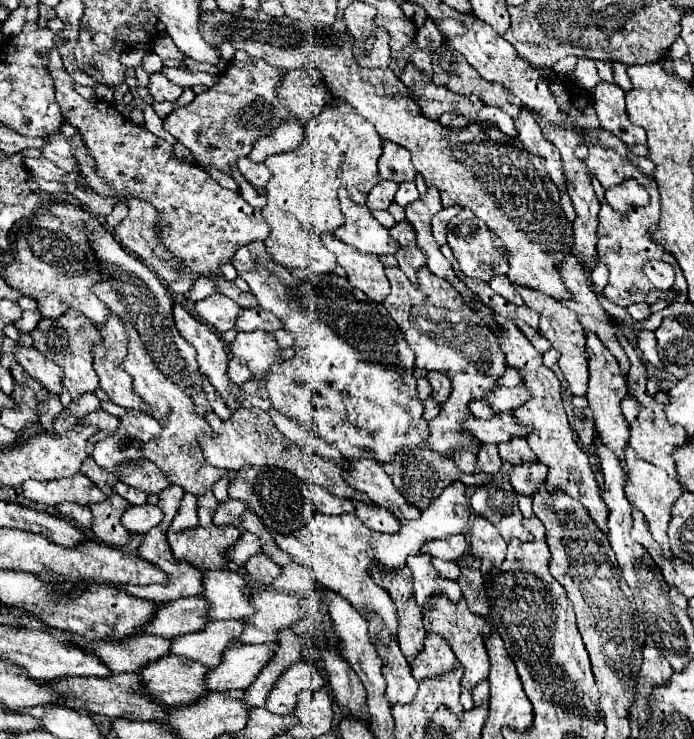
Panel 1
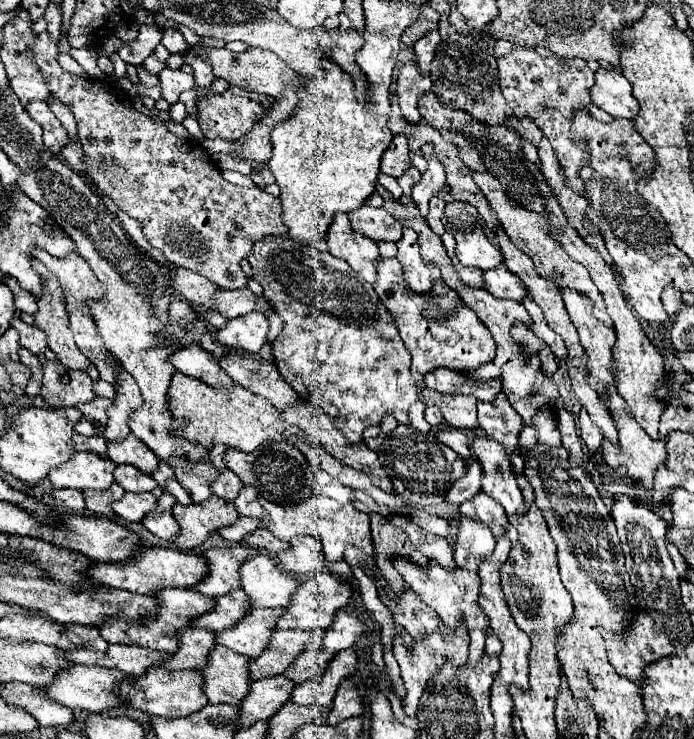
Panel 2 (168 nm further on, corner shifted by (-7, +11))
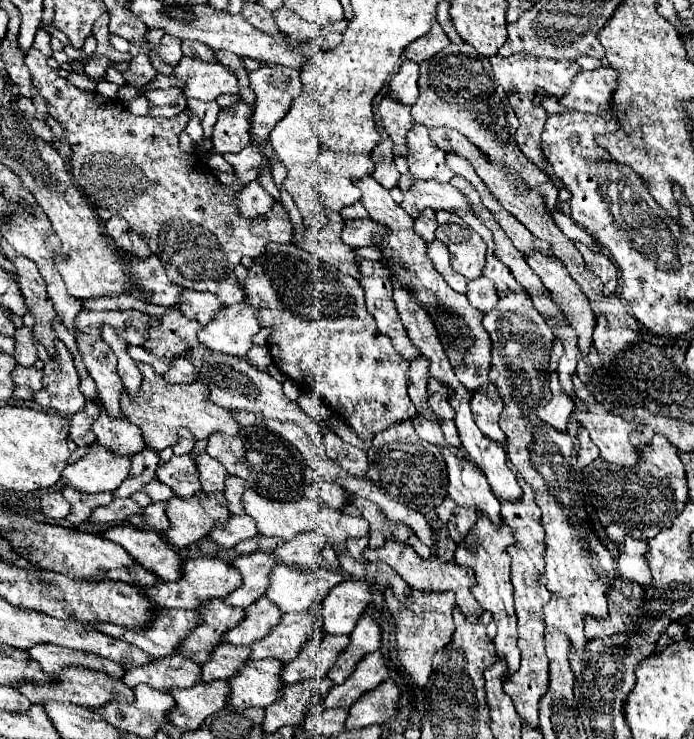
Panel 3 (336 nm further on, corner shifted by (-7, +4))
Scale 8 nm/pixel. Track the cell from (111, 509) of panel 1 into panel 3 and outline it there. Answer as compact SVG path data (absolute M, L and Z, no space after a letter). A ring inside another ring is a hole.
M65 487L63 491L63 497L71 503L71 513L67 517L67 521L79 525L83 521L87 521L93 513L93 509L97 507L103 507L103 505L109 505L113 501L113 495L111 493L81 493L81 491L75 491L71 487Z

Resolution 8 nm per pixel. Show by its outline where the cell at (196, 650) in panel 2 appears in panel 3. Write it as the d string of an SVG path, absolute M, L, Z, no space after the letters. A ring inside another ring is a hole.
M219 643L211 651L209 661L203 663L201 679L205 683L215 681L215 679L225 679L227 681L241 669L241 665L247 661L247 657L249 657L249 647Z

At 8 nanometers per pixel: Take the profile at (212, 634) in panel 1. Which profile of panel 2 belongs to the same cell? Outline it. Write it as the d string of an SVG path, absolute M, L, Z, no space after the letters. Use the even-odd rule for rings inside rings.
M255 608L235 628L217 632L217 642L239 654L257 658L269 646L277 618L283 614L283 608Z

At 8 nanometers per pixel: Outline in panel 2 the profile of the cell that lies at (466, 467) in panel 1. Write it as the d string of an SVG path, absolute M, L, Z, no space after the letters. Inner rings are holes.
M445 428L445 430L441 430L441 432L437 434L437 438L439 438L445 446L449 446L451 450L455 450L461 458L465 458L465 460L471 458L471 438L469 438L465 432L453 430L453 428Z

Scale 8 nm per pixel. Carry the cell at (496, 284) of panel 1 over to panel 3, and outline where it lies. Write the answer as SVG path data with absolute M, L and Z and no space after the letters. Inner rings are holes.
M479 277L467 283L467 299L475 309L483 313L491 311L491 307L495 307L495 303L499 301L495 285L487 277Z

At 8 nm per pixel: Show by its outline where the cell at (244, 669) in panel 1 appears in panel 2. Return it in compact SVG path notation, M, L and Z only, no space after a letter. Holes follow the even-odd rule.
M277 630L267 650L249 666L251 678L271 678L289 668L315 638L313 630Z

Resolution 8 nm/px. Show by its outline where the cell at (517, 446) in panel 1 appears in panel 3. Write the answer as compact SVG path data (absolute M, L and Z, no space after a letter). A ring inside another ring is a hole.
M485 385L483 389L473 393L475 397L471 397L471 411L475 417L477 427L483 431L485 437L497 441L497 443L505 443L505 435L499 427L499 415L503 411L503 399L497 391L495 385Z

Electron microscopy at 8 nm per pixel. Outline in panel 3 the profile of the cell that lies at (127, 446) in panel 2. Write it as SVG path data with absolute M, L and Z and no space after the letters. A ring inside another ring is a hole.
M101 407L99 419L93 423L93 433L97 435L97 443L101 447L111 449L111 453L119 457L133 457L135 453L145 449L145 441L141 437L141 429L133 425L129 419L111 419Z

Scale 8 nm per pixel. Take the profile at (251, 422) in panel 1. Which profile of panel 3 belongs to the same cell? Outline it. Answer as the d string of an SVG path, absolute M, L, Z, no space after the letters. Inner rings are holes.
M139 363L139 369L143 373L141 393L135 399L131 399L127 393L123 393L121 409L131 423L141 427L145 445L149 449L161 451L165 447L173 447L179 441L181 427L189 429L195 439L207 439L209 433L213 433L213 431L221 431L227 435L239 435L239 423L233 419L231 411L211 403L211 399L207 395L209 389L205 383L195 381L189 385L171 385L161 375L157 375L151 365Z

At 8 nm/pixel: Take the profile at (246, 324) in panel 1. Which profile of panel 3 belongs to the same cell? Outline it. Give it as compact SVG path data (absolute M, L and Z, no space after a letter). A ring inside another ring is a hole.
M185 289L181 295L181 303L179 303L179 311L183 315L187 315L189 319L197 319L201 325L211 323L211 319L215 319L215 315L219 313L223 305L219 303L219 297L211 295L211 293L199 293L199 291L189 291Z

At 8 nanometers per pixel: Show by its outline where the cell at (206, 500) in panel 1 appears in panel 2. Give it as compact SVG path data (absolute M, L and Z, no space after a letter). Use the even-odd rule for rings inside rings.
M173 456L169 460L169 466L175 472L175 478L183 488L189 492L193 502L203 502L211 496L211 482L217 478L217 468L211 462L193 462L189 466L189 460L183 460L179 456Z

